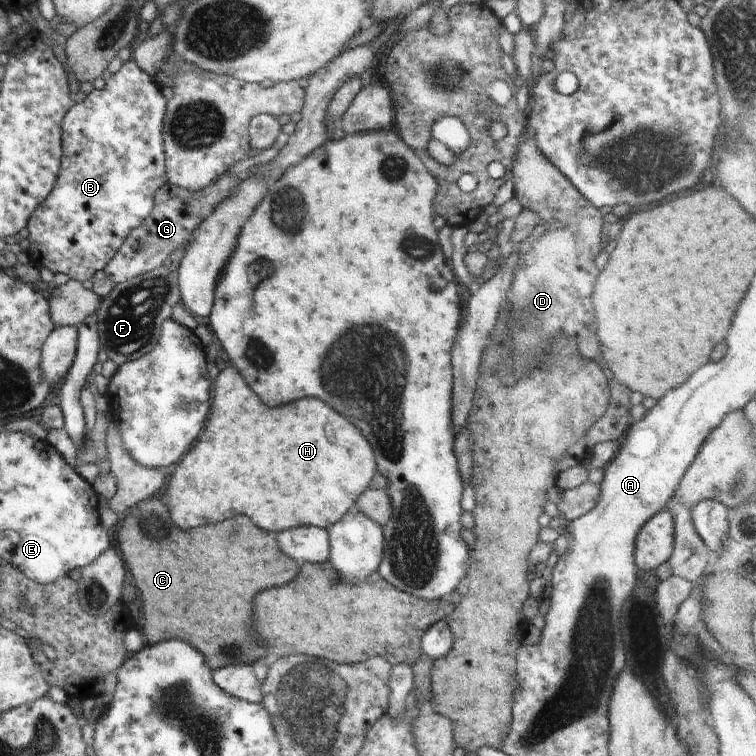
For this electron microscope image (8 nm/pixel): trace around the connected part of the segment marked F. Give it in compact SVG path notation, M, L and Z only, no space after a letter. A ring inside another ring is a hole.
M164 265L130 280L116 283L110 293L101 299L101 303L95 312L99 344L106 350L106 356L120 366L125 362L148 354L159 341L162 323L171 318L172 307L181 302L179 292L177 273L170 273Z

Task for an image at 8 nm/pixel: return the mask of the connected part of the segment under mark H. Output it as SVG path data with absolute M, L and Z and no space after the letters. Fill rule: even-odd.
M234 366L220 371L216 378L215 387L212 416L207 419L202 430L204 434L201 433L198 436L196 439L198 442L195 442L192 448L180 459L174 473L169 474L169 488L167 493L163 495L165 504L168 504L168 508L170 508L172 522L176 526L180 526L182 530L188 530L190 526L204 526L204 524L212 524L212 522L222 522L222 520L230 518L232 514L246 514L248 518L252 518L252 522L256 526L260 526L262 530L268 530L268 532L280 532L280 530L286 530L288 526L290 528L292 526L316 526L328 530L348 511L352 510L356 499L369 488L370 480L377 473L377 462L374 454L372 454L370 444L356 430L356 426L352 426L352 422L348 422L342 414L332 410L322 400L304 398L304 400L296 400L296 402L290 402L290 404L280 406L280 408L268 408L264 402L260 402L260 398L256 398L256 394L250 390L250 386L244 382L244 378L240 376L240 372Z

